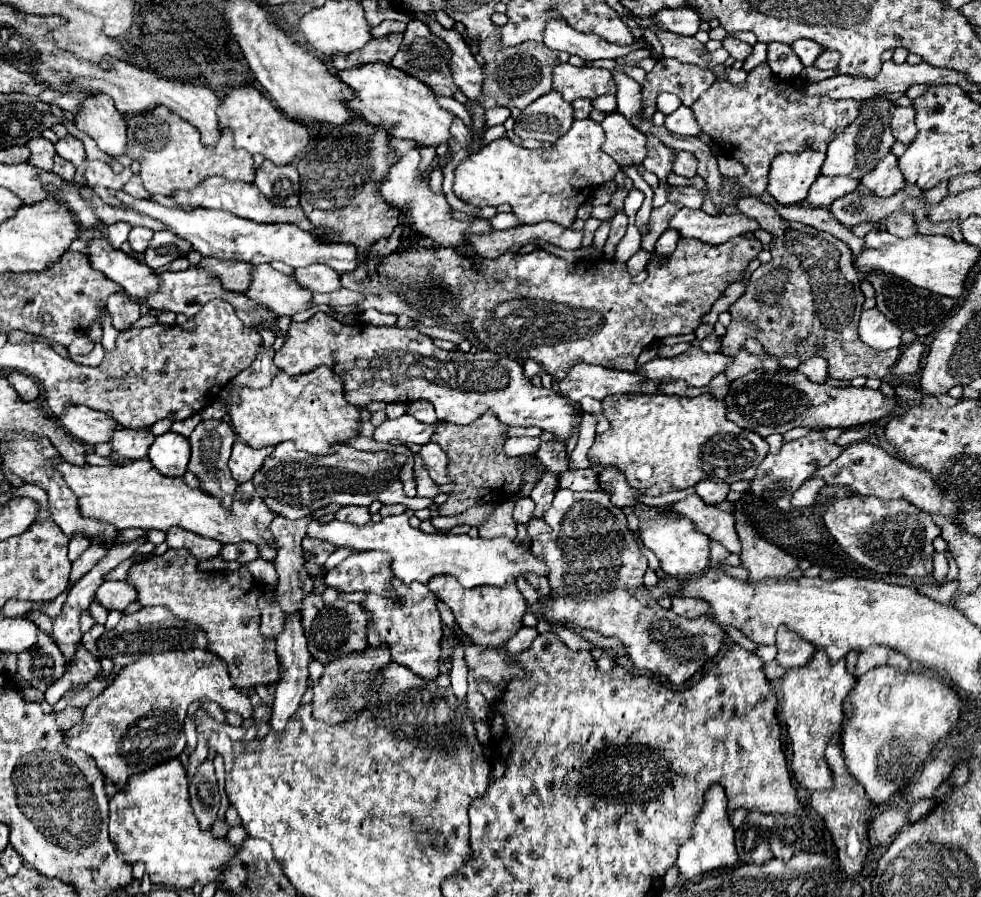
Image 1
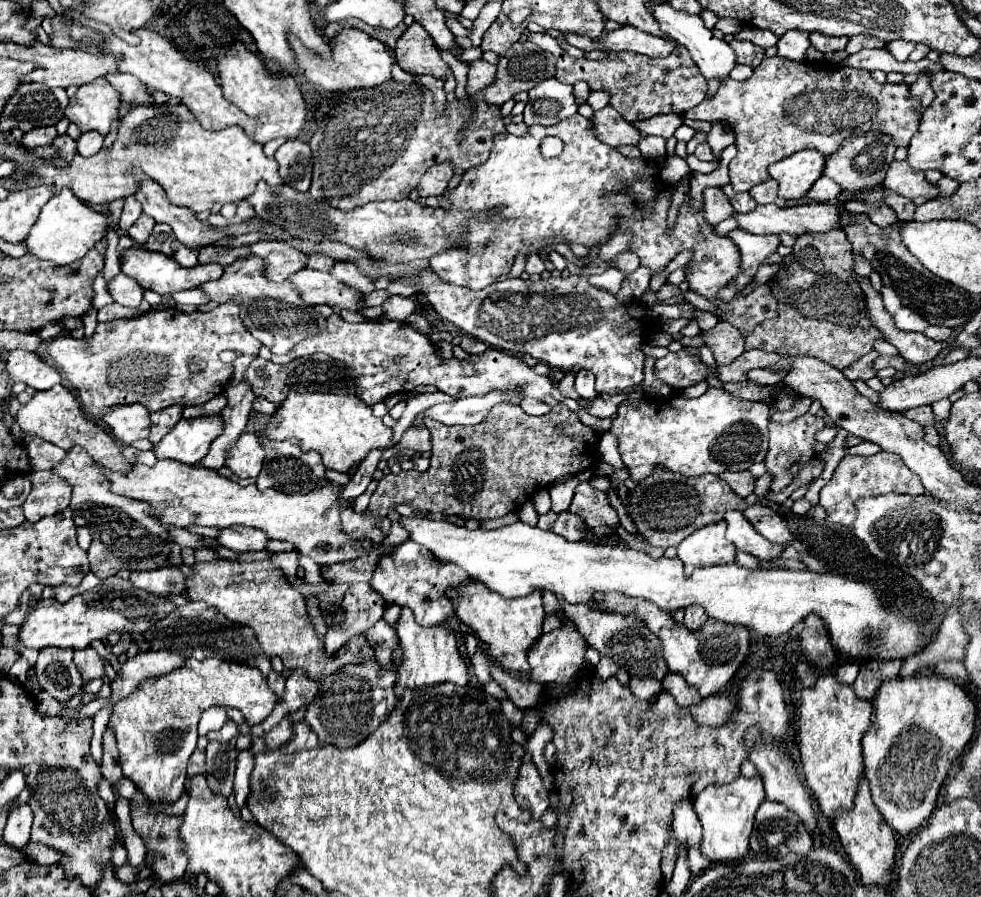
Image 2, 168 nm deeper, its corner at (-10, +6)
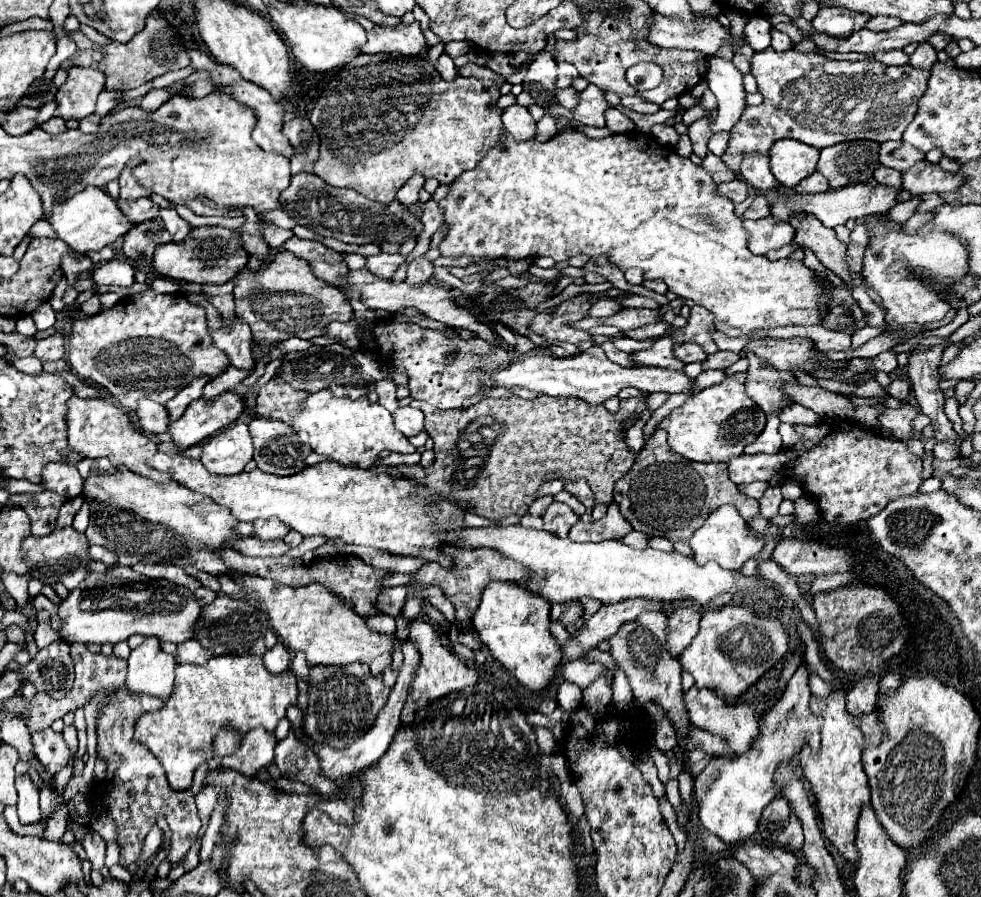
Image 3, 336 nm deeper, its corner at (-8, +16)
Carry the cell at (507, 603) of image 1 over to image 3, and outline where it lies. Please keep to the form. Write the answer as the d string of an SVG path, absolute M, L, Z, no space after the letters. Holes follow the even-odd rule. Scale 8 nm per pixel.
M491 582L473 616L477 638L489 648L491 658L533 694L545 692L555 680L555 670L561 666L561 646L551 636L549 626L549 602L509 582Z

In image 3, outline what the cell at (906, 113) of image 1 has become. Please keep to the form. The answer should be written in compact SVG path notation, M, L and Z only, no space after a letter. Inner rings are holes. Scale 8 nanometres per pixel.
M929 42L919 44L919 48L909 56L909 64L921 70L929 70L935 62L937 62L937 50Z

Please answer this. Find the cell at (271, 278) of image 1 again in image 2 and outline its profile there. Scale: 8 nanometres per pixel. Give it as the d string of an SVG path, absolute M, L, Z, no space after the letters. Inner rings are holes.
M303 268L295 274L291 274L289 282L297 288L299 296L307 306L315 304L327 304L327 306L339 306L345 310L361 310L363 294L357 290L351 290L347 284L339 282L337 278L331 278L329 272L319 272L311 268Z

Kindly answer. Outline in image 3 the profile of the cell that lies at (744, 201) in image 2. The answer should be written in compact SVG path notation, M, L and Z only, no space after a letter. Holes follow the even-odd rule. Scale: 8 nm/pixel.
M759 194L759 196L753 200L753 204L749 206L749 210L743 214L743 218L751 218L751 220L765 218L765 216L769 216L769 214L771 214L771 210L769 210L769 208L771 208L771 206L769 206L767 196Z

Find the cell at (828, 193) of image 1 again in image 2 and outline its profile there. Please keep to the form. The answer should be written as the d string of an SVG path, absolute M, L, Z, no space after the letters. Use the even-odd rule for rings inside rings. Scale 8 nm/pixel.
M821 176L819 182L815 182L815 186L811 186L807 196L815 202L831 202L841 196L841 186L837 186L837 182L833 182L831 178Z

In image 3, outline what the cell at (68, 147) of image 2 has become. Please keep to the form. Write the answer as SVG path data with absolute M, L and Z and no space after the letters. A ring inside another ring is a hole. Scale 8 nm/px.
M51 118L51 120L43 122L41 128L43 128L47 134L53 134L53 136L67 130L67 128L65 128L65 120L61 120L61 118Z

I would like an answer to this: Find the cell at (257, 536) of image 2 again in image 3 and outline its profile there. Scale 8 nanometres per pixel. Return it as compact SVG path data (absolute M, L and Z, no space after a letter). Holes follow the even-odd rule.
M269 518L269 520L257 520L255 522L255 534L257 538L271 540L271 538L283 538L289 532L287 524L281 524L279 518Z

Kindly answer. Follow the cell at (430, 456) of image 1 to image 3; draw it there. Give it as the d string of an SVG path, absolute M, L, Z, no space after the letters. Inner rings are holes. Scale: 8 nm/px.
M397 408L393 412L395 418L395 428L403 432L405 436L415 436L423 430L423 412L419 408Z

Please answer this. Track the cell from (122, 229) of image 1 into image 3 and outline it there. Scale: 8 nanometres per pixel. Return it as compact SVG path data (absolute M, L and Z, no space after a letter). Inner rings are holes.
M133 156L129 160L129 164L125 166L125 170L121 172L119 176L119 182L121 182L121 196L125 198L141 198L141 196L151 196L151 190L141 186L139 180L133 176L133 168L137 168L141 164L141 156Z

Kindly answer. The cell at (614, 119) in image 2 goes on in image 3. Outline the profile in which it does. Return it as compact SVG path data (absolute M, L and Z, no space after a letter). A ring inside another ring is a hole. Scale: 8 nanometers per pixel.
M589 84L583 92L579 92L579 104L571 110L573 120L585 126L597 126L603 128L603 112L607 110L607 100L603 96L603 90L595 84Z

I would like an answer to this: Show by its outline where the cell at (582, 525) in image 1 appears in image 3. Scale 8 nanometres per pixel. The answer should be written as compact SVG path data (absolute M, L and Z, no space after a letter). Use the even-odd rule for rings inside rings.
M725 606L721 610L713 610L713 612L709 610L709 612L703 614L701 628L699 628L697 636L693 638L693 642L685 648L685 652L679 658L679 662L681 662L683 670L687 670L689 674L693 674L697 688L707 686L709 690L721 692L721 694L725 694L729 698L739 698L763 674L767 674L775 664L779 664L781 658L787 654L787 650L789 650L789 634L787 634L787 630L783 628L781 622L759 618L747 606Z

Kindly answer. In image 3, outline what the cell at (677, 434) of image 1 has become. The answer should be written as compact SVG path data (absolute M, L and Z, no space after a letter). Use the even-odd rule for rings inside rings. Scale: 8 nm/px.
M737 372L725 378L721 384L713 384L693 394L681 408L667 416L659 428L669 434L669 448L693 462L729 462L741 456L745 446L751 444L765 428L765 412L745 392L745 372Z

